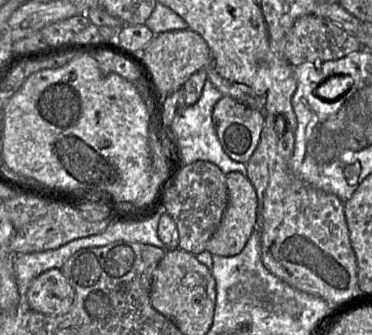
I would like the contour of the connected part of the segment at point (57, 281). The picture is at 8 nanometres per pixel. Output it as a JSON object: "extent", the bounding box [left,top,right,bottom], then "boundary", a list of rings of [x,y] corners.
{"extent":[27,269,74,316],"boundary":[[[49,269],[32,280],[27,291],[31,311],[57,316],[69,311],[74,289],[62,271]]]}

